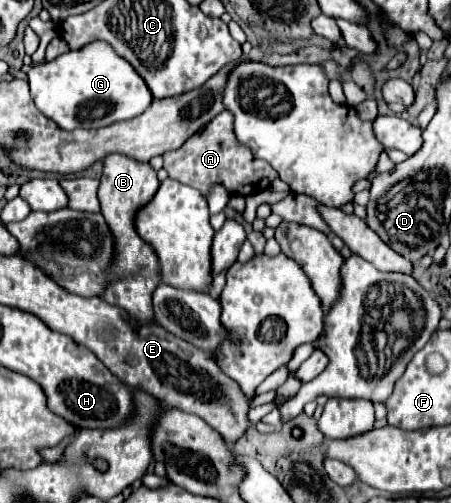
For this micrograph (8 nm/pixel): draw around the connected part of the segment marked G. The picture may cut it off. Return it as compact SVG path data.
M105 41L87 43L85 47L67 51L53 61L23 65L23 71L29 79L31 97L37 109L65 131L79 127L99 129L117 121L133 119L155 101L133 65L121 59Z

